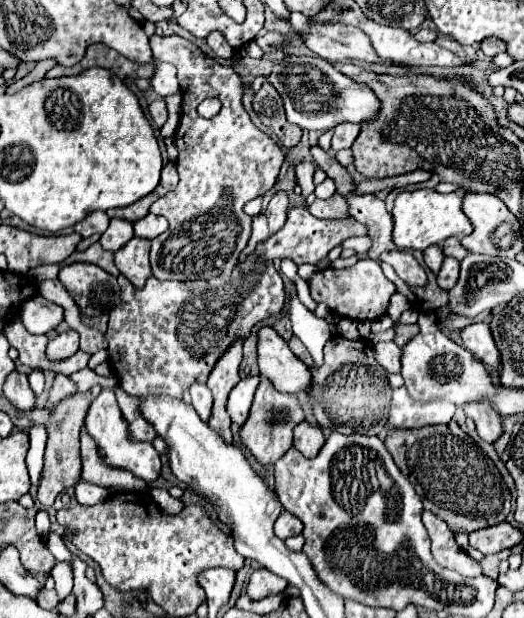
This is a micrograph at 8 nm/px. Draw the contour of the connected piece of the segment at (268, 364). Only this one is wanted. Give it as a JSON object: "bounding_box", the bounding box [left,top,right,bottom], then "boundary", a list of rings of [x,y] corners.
{"bounding_box":[257,327,309,393],"boundary":[[[263,327],[257,333],[257,355],[261,375],[265,375],[279,391],[305,393],[309,389],[309,369],[291,353],[287,341],[273,327]]]}

